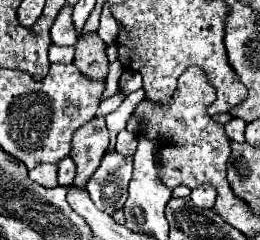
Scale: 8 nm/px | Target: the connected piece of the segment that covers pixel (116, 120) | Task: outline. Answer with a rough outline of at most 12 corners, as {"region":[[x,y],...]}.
{"region":[[143,88],[125,97],[121,105],[105,116],[110,143],[126,129],[138,103],[145,97]]}

